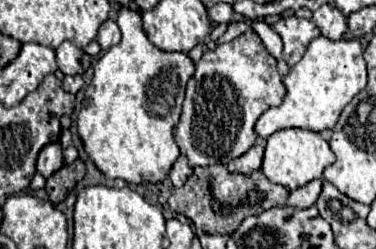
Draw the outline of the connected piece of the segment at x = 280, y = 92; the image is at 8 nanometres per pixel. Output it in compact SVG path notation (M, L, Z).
M247 32L227 44L217 44L215 50L207 50L195 64L195 76L187 84L187 96L183 102L181 120L175 128L175 142L181 154L189 158L189 166L227 164L229 160L245 154L255 144L255 122L271 106L279 106L285 96L285 86L277 72L275 58L265 50L255 32Z

